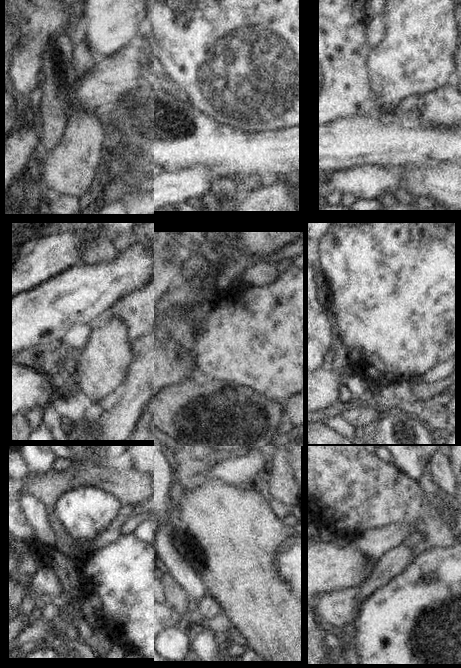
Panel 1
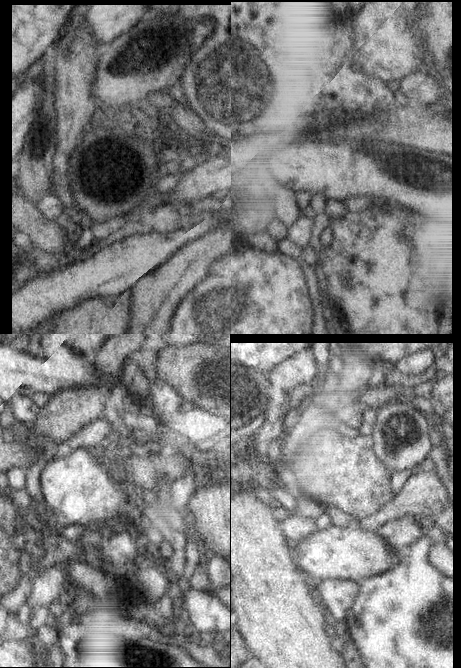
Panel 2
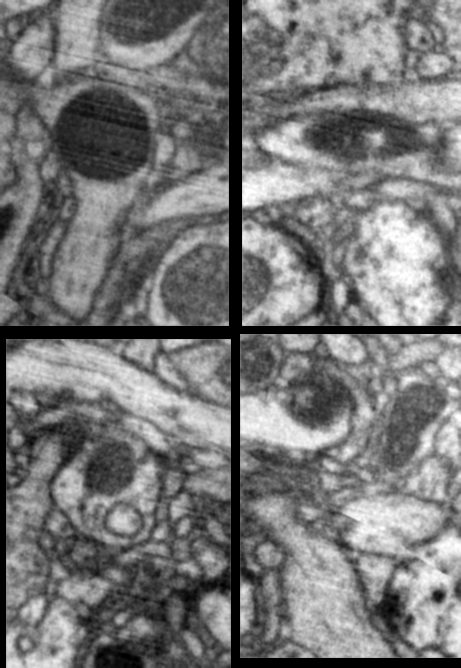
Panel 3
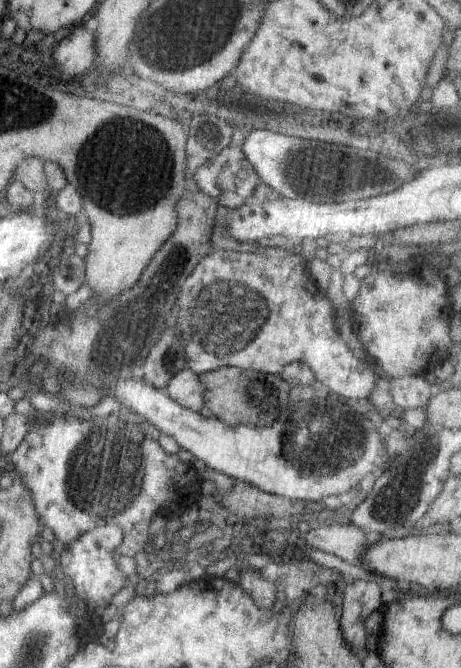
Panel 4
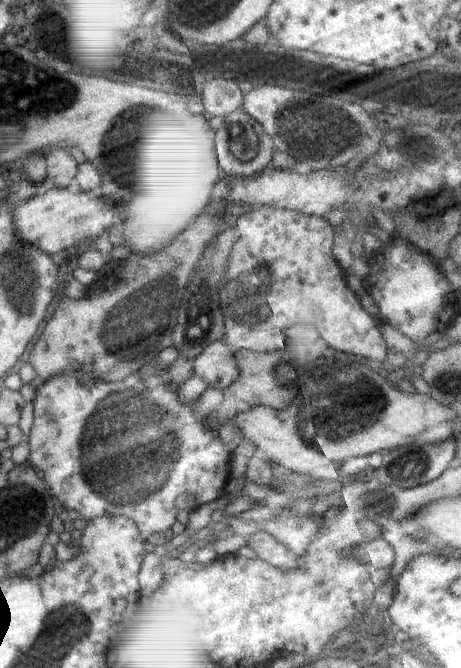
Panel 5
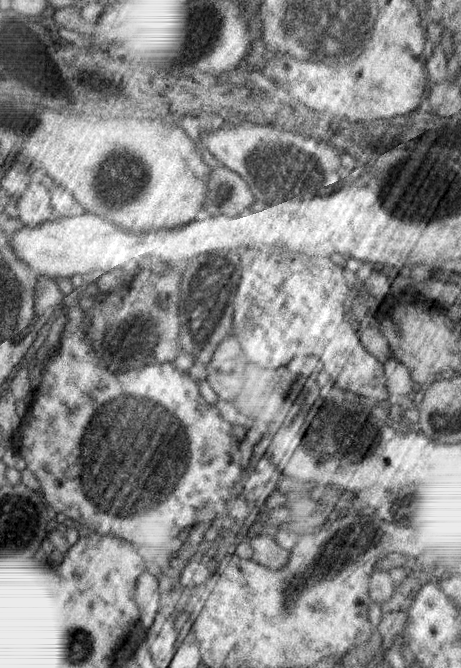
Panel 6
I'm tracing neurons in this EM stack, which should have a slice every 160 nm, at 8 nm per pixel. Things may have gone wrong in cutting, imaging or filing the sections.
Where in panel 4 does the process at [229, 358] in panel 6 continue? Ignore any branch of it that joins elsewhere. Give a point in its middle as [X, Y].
[183, 388]

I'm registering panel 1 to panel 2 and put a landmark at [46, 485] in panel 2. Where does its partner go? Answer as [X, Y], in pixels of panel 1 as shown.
[62, 499]

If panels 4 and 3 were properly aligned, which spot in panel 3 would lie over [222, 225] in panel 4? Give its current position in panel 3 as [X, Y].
[202, 188]

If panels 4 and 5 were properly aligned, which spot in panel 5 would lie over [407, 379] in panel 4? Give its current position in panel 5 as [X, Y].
[419, 339]

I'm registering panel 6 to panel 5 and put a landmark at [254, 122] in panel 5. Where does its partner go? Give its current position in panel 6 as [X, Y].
[233, 171]

